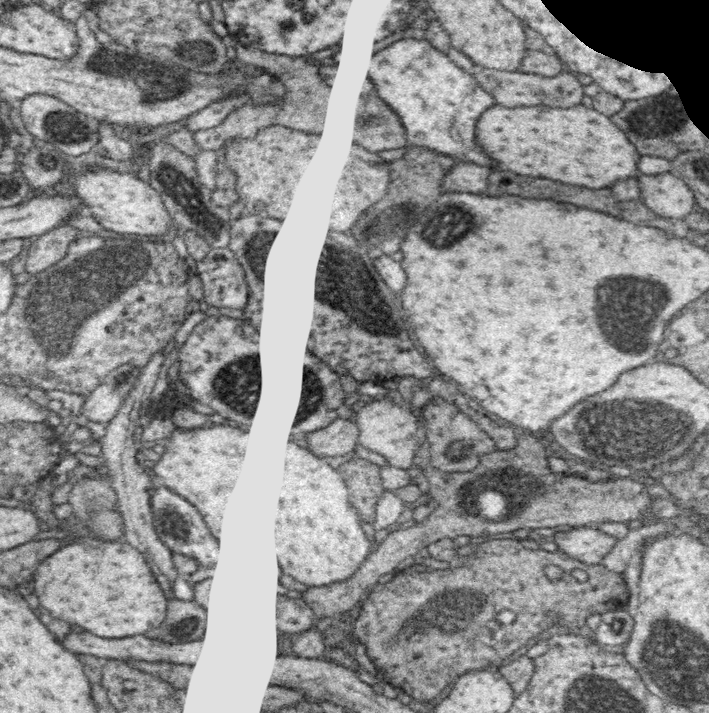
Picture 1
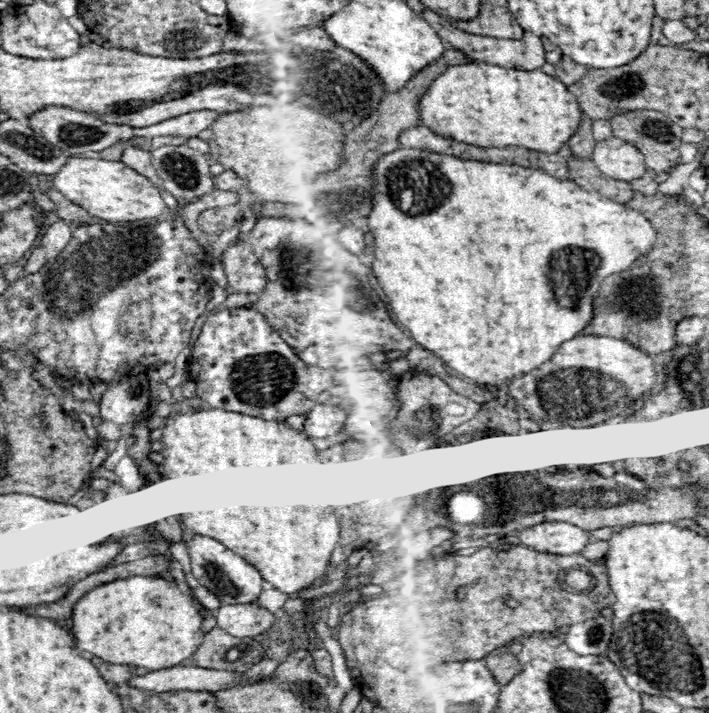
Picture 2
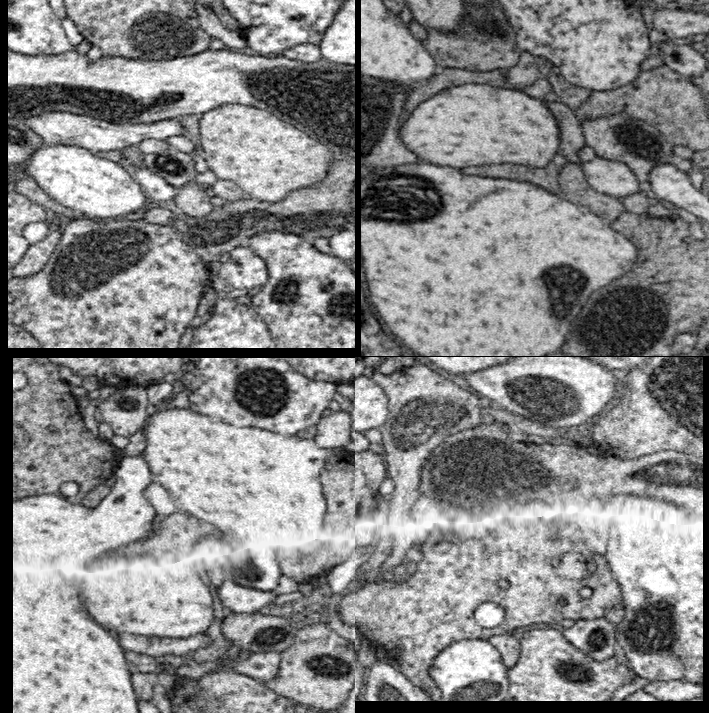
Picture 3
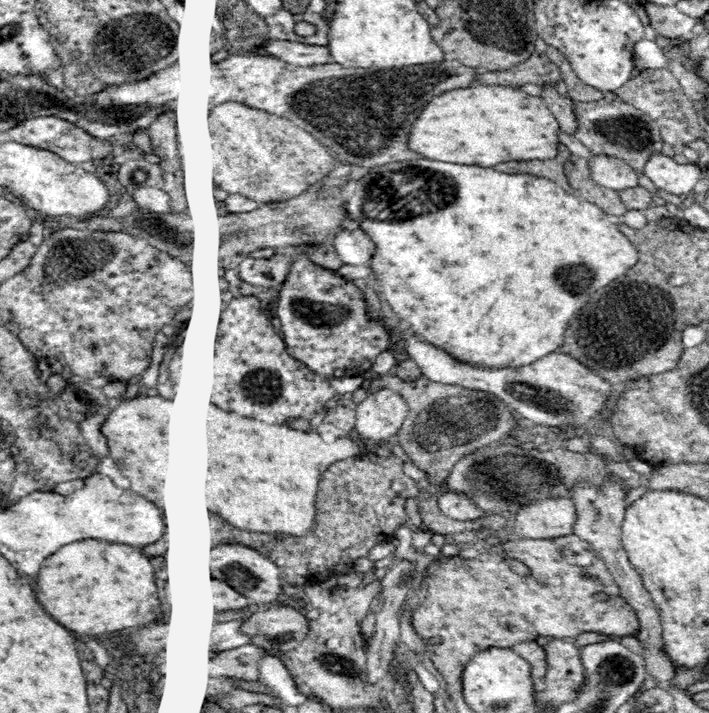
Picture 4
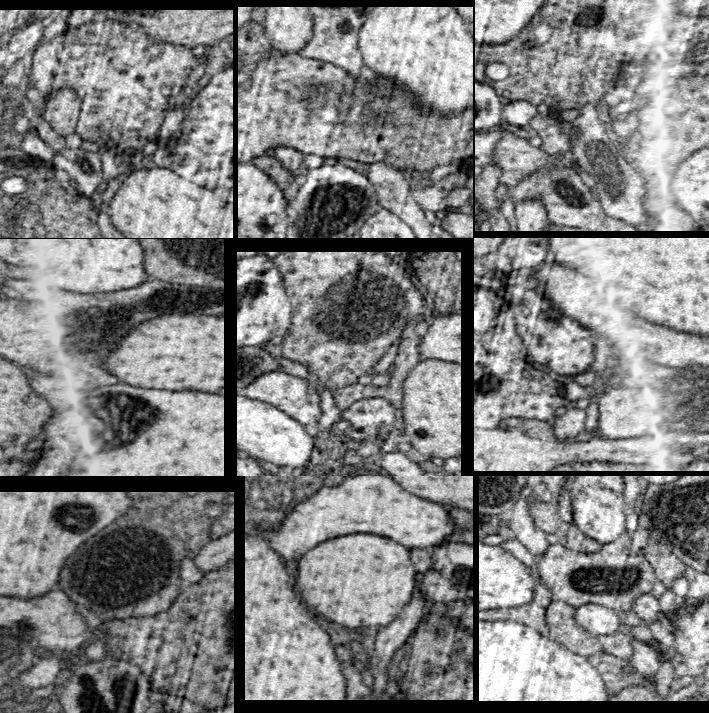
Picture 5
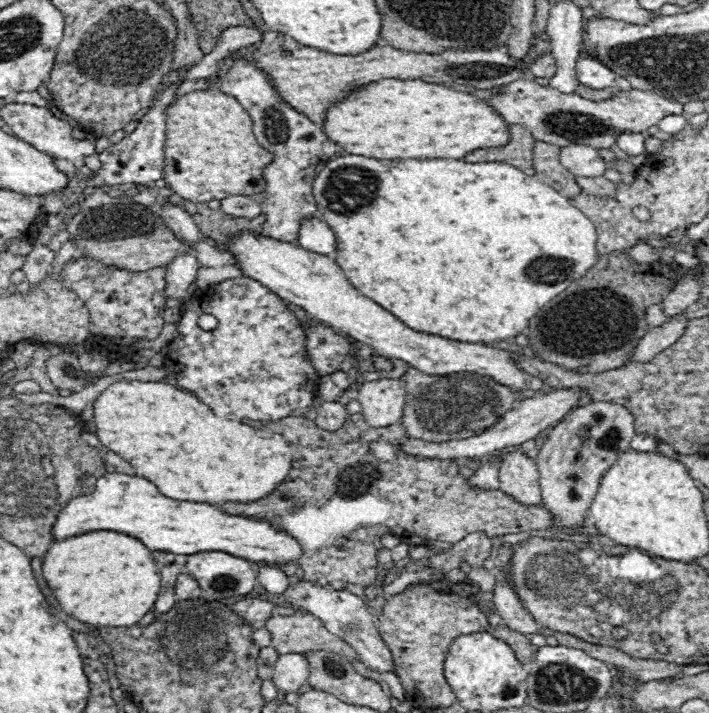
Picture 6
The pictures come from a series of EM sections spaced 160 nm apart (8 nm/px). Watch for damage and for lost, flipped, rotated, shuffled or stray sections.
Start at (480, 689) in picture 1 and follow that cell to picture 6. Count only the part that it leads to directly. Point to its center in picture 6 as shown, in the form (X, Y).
(485, 673)

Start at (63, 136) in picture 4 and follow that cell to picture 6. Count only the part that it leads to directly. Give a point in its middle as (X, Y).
(35, 124)

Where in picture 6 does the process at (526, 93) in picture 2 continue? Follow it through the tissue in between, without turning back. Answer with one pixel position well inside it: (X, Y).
(393, 118)

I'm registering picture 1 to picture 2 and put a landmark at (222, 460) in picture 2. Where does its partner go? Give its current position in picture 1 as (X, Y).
(200, 464)

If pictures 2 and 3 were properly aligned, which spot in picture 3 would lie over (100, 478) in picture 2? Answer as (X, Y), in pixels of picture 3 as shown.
(104, 483)

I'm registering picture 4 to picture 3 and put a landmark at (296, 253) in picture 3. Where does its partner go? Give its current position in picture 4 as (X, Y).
(310, 261)

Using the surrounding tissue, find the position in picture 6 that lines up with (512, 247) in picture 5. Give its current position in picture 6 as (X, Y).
(272, 242)

